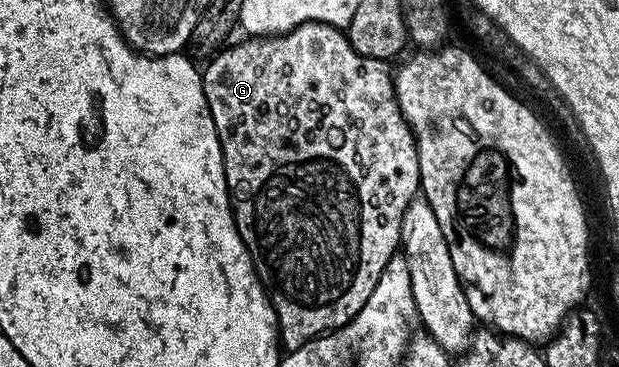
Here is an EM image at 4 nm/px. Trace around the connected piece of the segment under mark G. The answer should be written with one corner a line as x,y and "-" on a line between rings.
305,22
303,26
290,31
290,33
285,36
254,36
246,41
250,42
238,42
235,46
230,44
217,51
217,53
207,61
211,62
208,63
207,66
204,66
202,70
202,83
204,84
204,96
208,100
208,108
212,112
212,120
216,124
216,132
220,140
226,183
230,189
230,204
234,208
234,223
240,232
240,236
244,240
244,244
248,248
250,258
254,262
254,271
257,272
258,278
262,281
262,286
265,288
266,295
269,296
272,308
278,317
278,336
281,345
285,347
287,351
291,351
300,348
304,344
308,344
313,338
320,337
321,334
329,334
332,330
339,330
340,327
348,325
356,316
356,312
360,312
360,308
364,308
364,304
368,300
368,296
372,296
372,288
376,288
376,284
380,280
380,276
384,272
388,260
399,253
402,240
402,217
408,208
408,204
414,201
420,190
418,184
420,180
420,164
418,163
414,134
410,130
410,125
406,122
406,117
402,115
402,109
400,108
398,97
394,91
394,74
392,70
386,67
389,65
381,58
360,56
356,50
352,48
349,37
347,37
339,27
329,26
323,22

